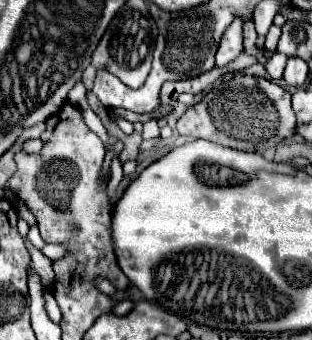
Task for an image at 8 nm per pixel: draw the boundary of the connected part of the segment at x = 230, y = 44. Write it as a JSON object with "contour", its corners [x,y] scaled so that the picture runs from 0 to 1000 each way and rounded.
{"contour":[[[750,56],[744,74],[724,85],[712,121],[705,121],[705,138],[699,138],[699,156],[692,156],[692,191],[712,197],[737,179],[750,179],[776,150],[776,56]]]}

